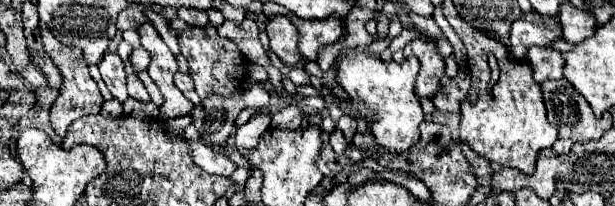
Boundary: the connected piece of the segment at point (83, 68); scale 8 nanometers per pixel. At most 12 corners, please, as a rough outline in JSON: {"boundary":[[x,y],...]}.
{"boundary":[[42,42],[62,72],[50,122],[64,138],[74,120],[98,114],[104,98],[78,48]]}

